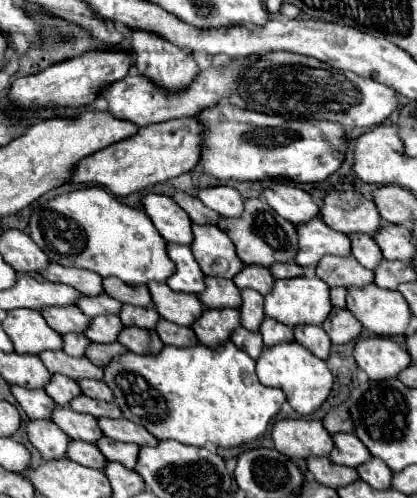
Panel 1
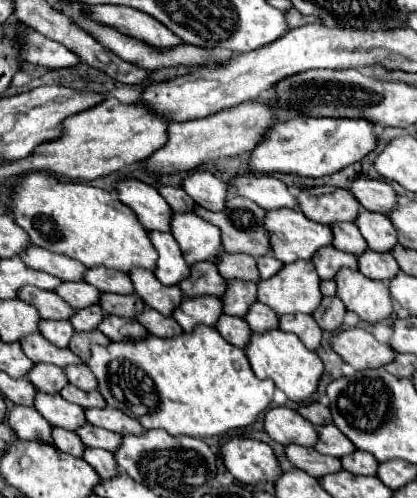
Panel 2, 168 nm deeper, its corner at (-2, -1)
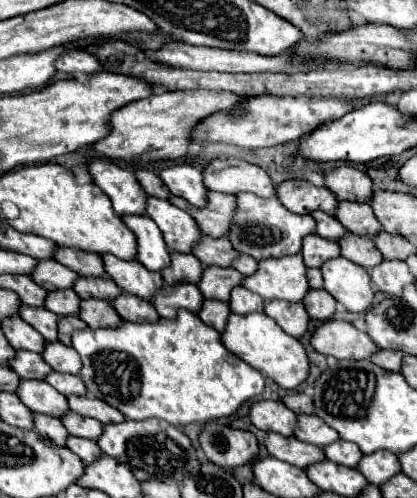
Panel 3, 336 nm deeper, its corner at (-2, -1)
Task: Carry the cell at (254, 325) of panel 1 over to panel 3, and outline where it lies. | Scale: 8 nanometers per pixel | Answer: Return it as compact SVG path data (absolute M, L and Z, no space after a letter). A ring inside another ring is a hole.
M210 266L210 268L204 270L204 276L202 276L198 288L202 290L204 298L228 302L228 300L230 300L230 292L232 292L236 286L242 286L244 278L246 278L246 276L238 274L238 270L234 270L234 268Z

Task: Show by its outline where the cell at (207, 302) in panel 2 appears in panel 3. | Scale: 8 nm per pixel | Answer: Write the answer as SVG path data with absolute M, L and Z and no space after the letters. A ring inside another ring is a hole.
M164 284L162 290L152 300L158 314L162 318L170 318L170 320L176 318L180 308L198 314L198 310L202 308L202 302L204 302L204 298L196 284L174 284L174 286Z

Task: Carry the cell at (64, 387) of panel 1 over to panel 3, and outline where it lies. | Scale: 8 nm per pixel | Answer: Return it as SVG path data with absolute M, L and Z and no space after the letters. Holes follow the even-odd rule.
M18 350L14 360L10 362L10 368L22 378L22 380L44 380L46 374L50 374L50 366L44 362L44 358L36 352Z

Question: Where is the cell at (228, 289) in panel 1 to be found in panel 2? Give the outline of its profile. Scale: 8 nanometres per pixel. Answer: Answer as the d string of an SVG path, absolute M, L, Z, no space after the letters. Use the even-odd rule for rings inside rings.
M196 262L190 266L190 276L178 282L184 296L220 296L226 290L226 280L218 274L214 262Z

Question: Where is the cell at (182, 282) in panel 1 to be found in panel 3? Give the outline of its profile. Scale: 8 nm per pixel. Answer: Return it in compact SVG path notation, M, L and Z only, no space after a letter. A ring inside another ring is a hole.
M124 216L126 226L136 234L138 240L138 262L152 272L162 272L170 266L170 252L162 238L162 232L146 216Z

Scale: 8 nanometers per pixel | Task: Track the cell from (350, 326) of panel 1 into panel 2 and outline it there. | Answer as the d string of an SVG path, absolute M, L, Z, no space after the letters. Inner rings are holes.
M326 296L322 302L326 302L326 304L320 306L318 312L312 314L314 320L318 322L318 326L322 330L328 330L328 332L340 330L344 314L346 314L346 308L342 306L342 300L336 298L336 296Z

